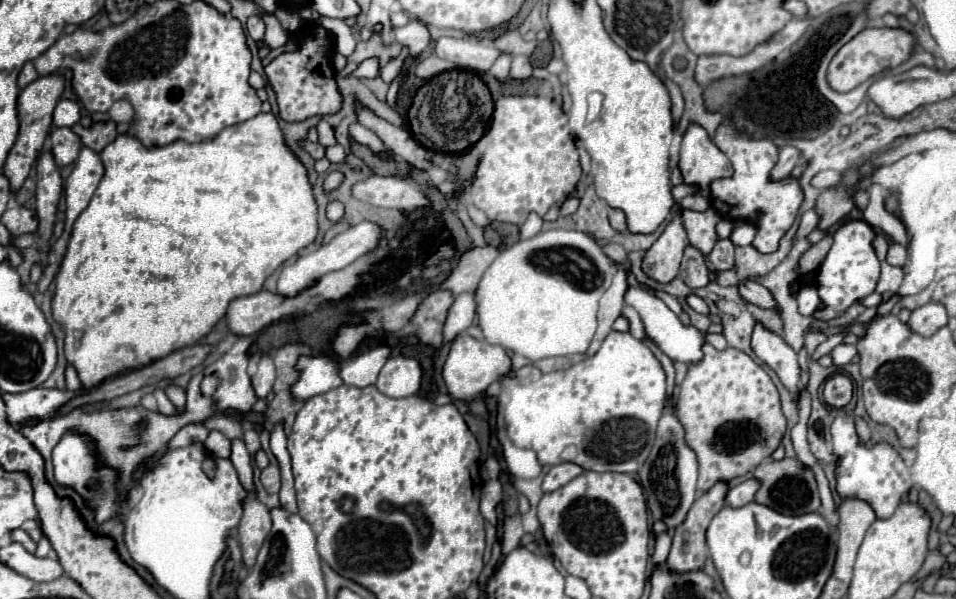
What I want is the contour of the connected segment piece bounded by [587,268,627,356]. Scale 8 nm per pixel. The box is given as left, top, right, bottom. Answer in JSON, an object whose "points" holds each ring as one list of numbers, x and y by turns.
{"points":[[619,268,617,274,613,276,611,286,607,288,607,292,603,294,603,298,599,302,599,328,597,328,595,338,593,338,593,342,587,350,587,356,597,354,597,350,601,348,601,344,605,340,605,336,611,332,613,322,621,316,621,308,625,306,625,302,623,302,625,288,627,288,627,274,625,274,623,268]]}

